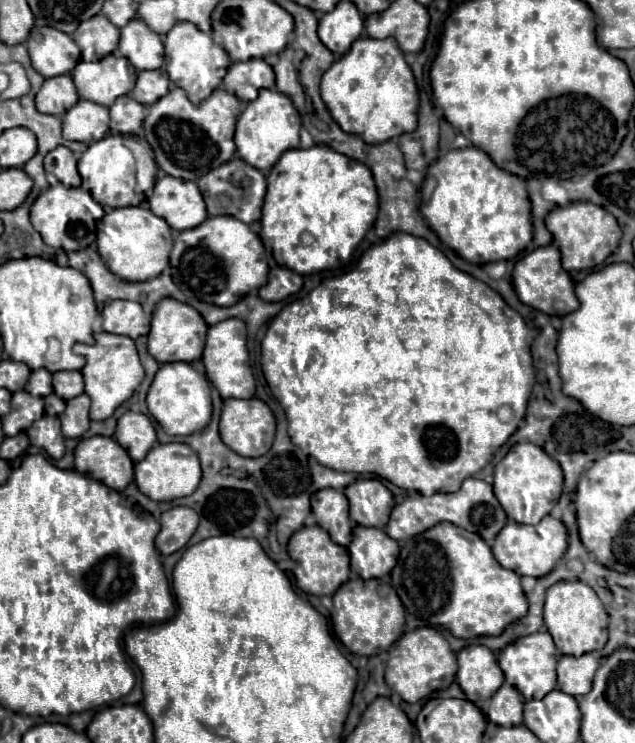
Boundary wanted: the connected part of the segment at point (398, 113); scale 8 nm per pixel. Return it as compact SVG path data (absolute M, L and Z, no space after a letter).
M359 38L321 78L321 98L341 130L359 134L367 144L381 144L417 128L419 94L411 68L393 38Z

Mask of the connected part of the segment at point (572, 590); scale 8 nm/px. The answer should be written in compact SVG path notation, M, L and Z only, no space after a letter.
M579 580L573 582L557 582L547 590L545 596L545 626L549 634L555 640L555 646L561 650L561 654L581 656L585 652L603 650L607 644L607 622L609 616L595 594L595 590Z

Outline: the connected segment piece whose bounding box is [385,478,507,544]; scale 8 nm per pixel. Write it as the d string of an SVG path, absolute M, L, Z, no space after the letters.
M467 478L461 484L461 488L453 494L433 494L429 498L425 498L421 494L411 494L407 500L403 500L401 504L397 504L393 508L391 520L385 526L385 532L393 540L405 540L405 538L413 538L413 536L429 530L431 526L435 526L441 520L449 520L451 524L455 524L459 528L479 534L487 544L493 544L493 538L505 526L507 516L505 516L501 504L497 502L491 484L487 484L479 478Z

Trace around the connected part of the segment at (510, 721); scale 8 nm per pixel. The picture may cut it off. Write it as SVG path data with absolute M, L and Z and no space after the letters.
M503 684L489 702L487 718L499 726L517 726L523 720L523 698L521 694L509 686Z

